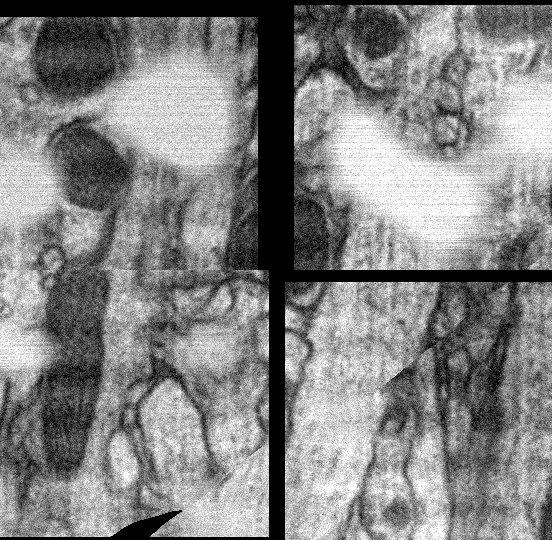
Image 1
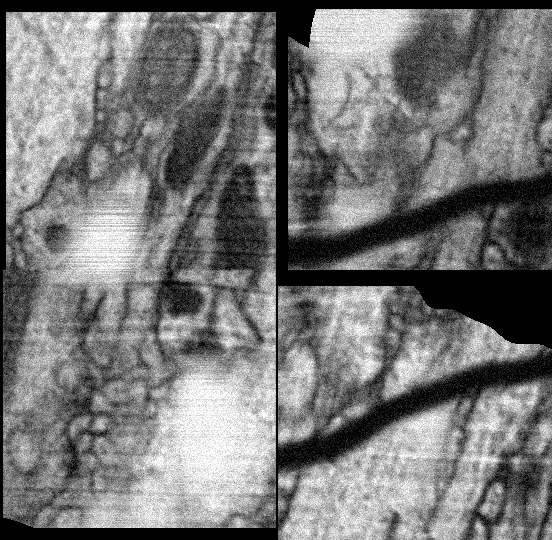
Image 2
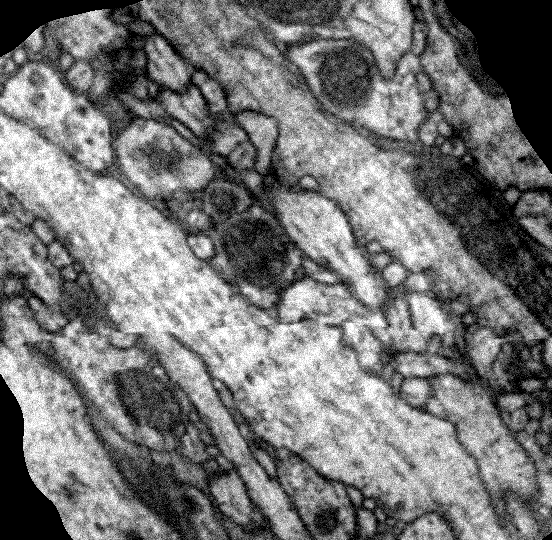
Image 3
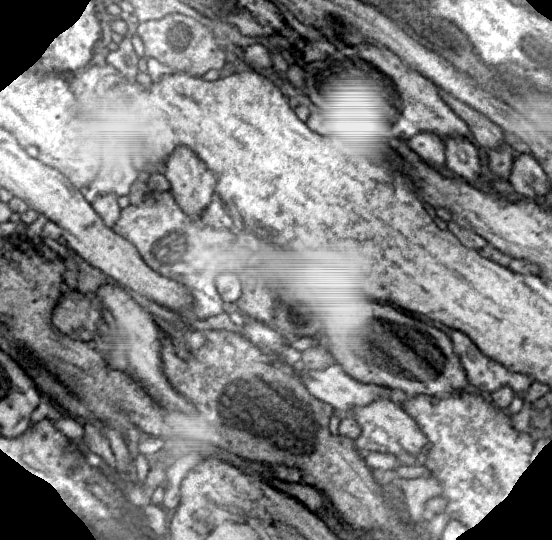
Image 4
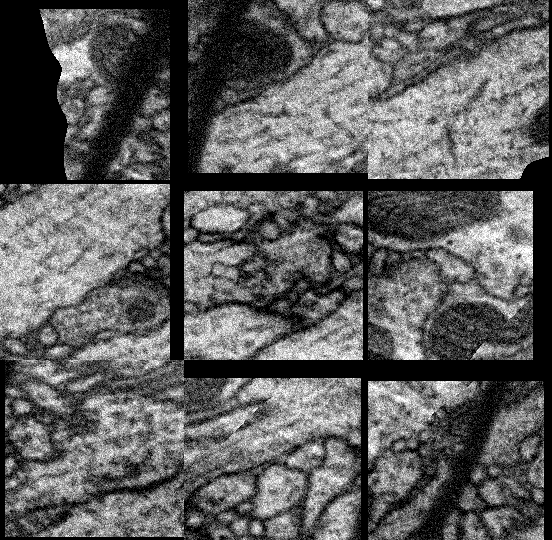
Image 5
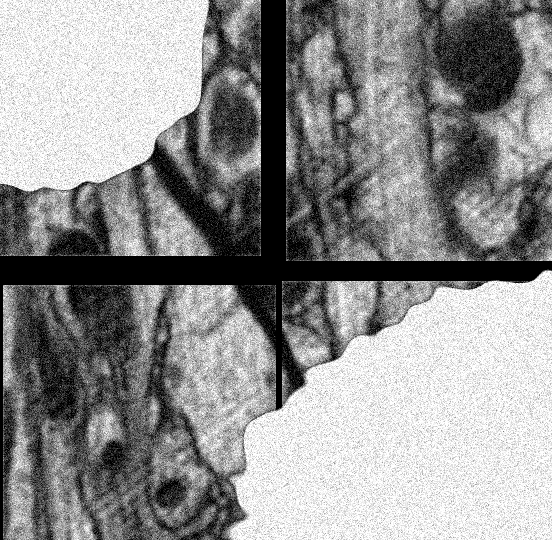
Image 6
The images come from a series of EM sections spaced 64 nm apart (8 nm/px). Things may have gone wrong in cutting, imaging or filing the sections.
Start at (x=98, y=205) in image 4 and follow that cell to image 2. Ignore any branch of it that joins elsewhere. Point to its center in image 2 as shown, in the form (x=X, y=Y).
(x=151, y=358)

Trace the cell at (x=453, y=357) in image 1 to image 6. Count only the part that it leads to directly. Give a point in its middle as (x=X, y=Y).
(x=101, y=365)

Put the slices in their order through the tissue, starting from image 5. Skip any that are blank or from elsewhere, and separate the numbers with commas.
5, 1, 3, 6, 2, 4

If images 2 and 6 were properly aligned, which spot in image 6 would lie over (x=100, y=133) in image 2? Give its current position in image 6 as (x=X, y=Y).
(x=152, y=385)

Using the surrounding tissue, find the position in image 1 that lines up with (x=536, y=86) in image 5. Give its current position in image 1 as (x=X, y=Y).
(x=535, y=483)

